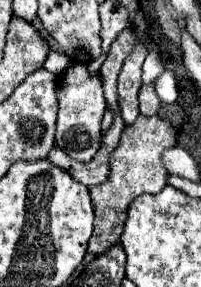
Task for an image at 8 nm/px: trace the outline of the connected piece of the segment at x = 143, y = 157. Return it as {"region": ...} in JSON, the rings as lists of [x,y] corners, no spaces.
{"region":[[[139,115],[133,125],[127,125],[121,133],[121,141],[111,155],[111,173],[105,183],[89,187],[93,209],[95,209],[95,231],[89,241],[91,255],[103,255],[107,249],[119,243],[123,225],[127,219],[127,209],[133,199],[143,193],[159,193],[167,185],[167,171],[163,171],[161,155],[167,147],[177,145],[177,131],[169,121],[161,117]]]}

